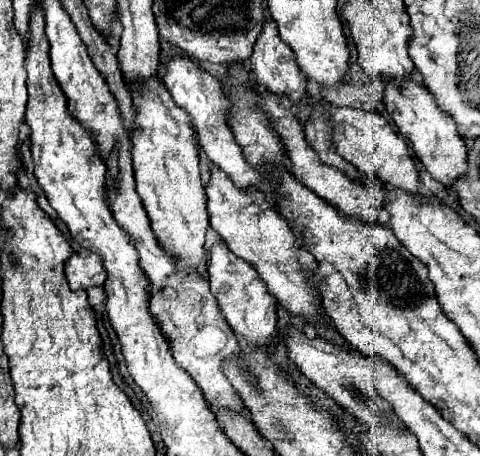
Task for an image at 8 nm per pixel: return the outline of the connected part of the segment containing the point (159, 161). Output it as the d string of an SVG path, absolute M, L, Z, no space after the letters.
M150 80L142 86L142 92L134 92L132 88L130 92L138 110L136 134L132 136L136 190L148 212L152 230L162 250L168 252L168 256L172 256L184 272L198 272L208 278L206 266L210 258L204 244L210 220L206 212L206 194L200 180L198 144L194 140L196 134L192 122L158 80Z

